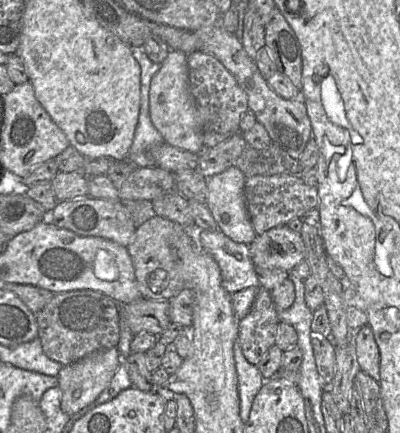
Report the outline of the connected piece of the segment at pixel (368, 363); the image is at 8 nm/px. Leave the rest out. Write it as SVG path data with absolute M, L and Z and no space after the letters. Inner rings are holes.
M367 324L355 333L355 353L360 369L380 381L380 352L371 327Z

